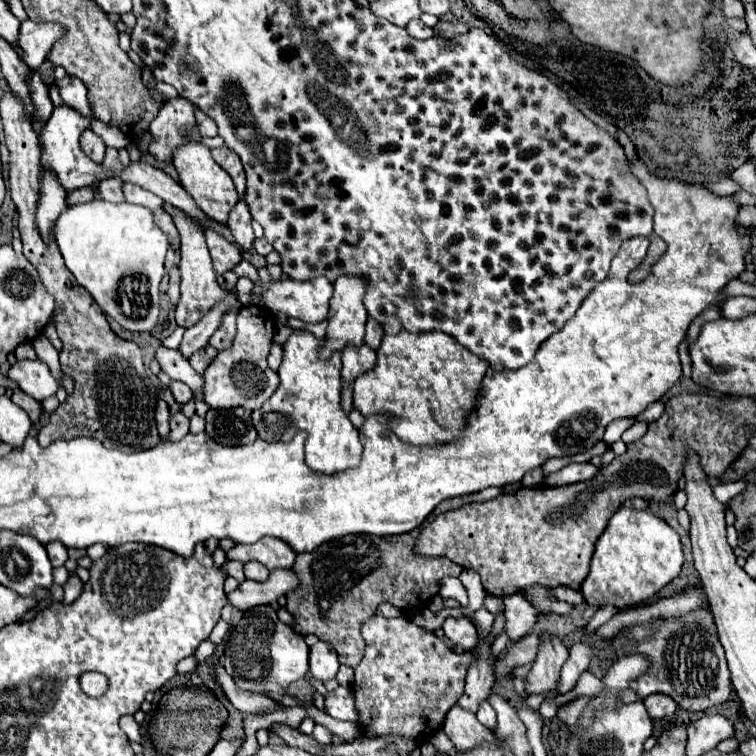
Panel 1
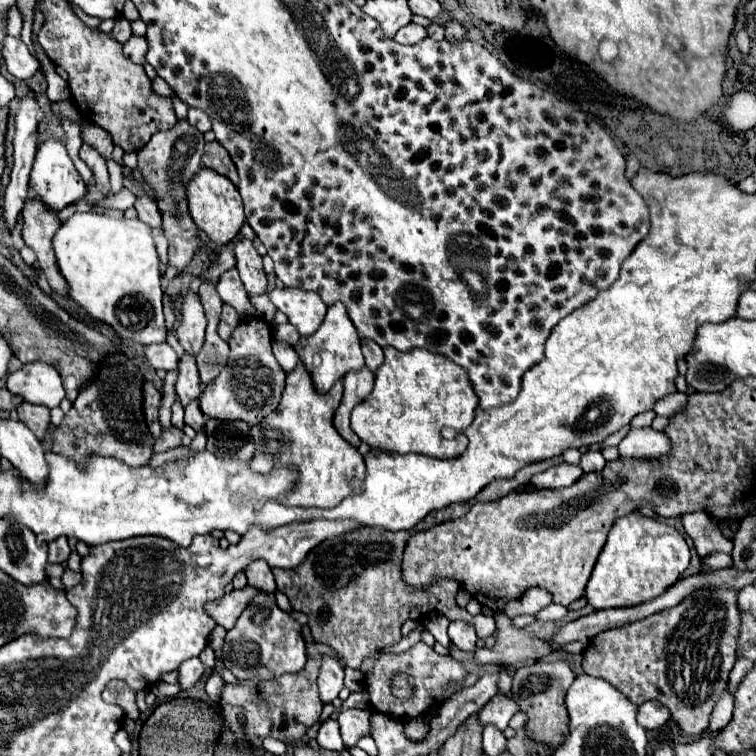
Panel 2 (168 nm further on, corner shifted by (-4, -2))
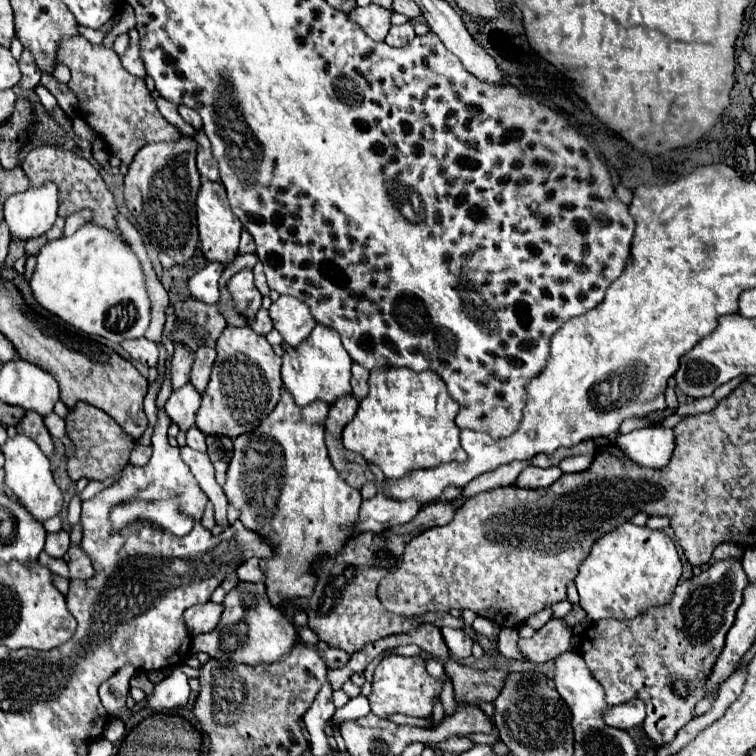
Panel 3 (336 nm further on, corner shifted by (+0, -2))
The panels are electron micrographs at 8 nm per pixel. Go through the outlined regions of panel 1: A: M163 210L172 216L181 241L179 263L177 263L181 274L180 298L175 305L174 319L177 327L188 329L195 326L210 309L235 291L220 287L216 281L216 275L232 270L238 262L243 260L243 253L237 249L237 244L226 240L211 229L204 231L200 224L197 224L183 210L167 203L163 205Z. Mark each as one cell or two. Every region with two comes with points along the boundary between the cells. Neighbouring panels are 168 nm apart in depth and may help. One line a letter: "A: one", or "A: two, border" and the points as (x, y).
A: two, border (204, 231), (204, 241), (207, 245), (215, 275)

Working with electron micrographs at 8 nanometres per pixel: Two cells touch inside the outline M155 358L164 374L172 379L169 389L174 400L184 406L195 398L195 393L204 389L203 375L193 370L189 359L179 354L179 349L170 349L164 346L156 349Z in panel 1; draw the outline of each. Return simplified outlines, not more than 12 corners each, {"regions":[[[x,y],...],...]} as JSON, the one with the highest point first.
{"regions":[[[156,349],[164,374],[180,381],[192,393],[204,389],[203,375],[193,370],[179,349]],[[180,381],[169,389],[181,407],[195,398],[192,389]]]}

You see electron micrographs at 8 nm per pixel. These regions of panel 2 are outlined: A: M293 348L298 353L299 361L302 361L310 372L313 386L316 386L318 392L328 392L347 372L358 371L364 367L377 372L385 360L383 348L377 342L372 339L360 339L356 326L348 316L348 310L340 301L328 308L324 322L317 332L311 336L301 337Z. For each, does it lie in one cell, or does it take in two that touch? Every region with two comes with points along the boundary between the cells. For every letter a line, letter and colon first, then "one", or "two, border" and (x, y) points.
A: two, border (361, 339), (361, 351), (365, 366)

